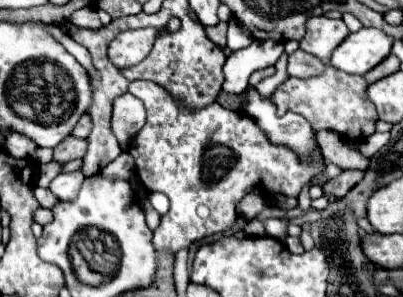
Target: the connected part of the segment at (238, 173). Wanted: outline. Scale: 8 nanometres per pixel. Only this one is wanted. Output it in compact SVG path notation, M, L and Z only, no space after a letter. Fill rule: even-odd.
M135 80L129 86L129 92L137 96L147 110L147 122L129 148L129 154L135 160L137 176L151 192L163 192L171 200L169 212L161 216L161 224L153 232L155 250L167 250L171 254L177 254L181 248L189 248L197 240L203 240L217 232L225 232L235 224L235 208L245 194L253 192L263 196L279 192L285 196L297 196L301 188L325 168L321 152L314 153L309 161L302 161L291 148L271 144L271 140L267 140L267 134L261 132L249 116L225 110L217 102L209 104L207 108L193 110L179 104L179 100L175 100L159 84L143 80Z

